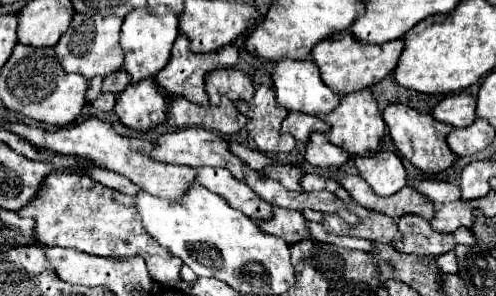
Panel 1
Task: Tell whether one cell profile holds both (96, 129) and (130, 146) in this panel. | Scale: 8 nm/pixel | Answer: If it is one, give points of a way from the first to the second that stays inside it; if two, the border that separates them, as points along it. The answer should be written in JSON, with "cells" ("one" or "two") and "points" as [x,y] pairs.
{"cells":"one","points":[[113,140]]}

